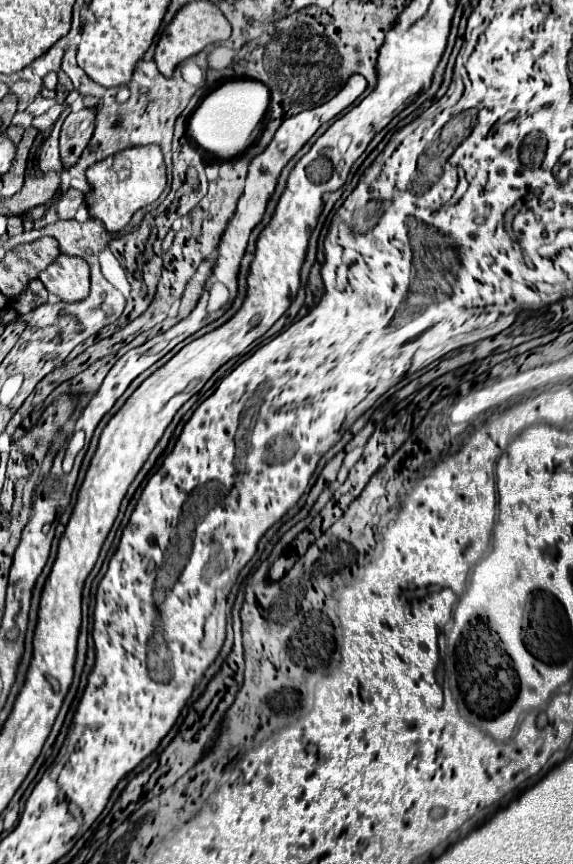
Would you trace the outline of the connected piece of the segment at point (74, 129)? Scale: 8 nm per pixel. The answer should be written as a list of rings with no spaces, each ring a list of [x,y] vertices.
[[[83,108],[79,112],[71,112],[61,126],[61,158],[65,168],[75,164],[75,160],[85,150],[87,142],[95,130],[95,108]]]

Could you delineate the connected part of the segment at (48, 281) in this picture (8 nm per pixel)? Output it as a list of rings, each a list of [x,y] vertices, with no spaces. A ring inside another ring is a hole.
[[[61,254],[59,258],[55,258],[51,266],[47,266],[47,270],[39,274],[39,280],[47,286],[47,292],[55,294],[61,302],[77,302],[89,296],[89,266],[83,258],[77,258],[77,256]]]

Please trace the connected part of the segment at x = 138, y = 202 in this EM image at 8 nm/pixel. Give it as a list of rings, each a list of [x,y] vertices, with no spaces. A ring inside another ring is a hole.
[[[149,144],[125,150],[123,154],[117,154],[117,166],[115,166],[115,156],[95,162],[87,170],[87,182],[91,186],[91,190],[85,194],[89,216],[101,220],[109,232],[119,232],[139,208],[153,204],[163,194],[167,180],[165,180],[165,164],[161,148]]]

